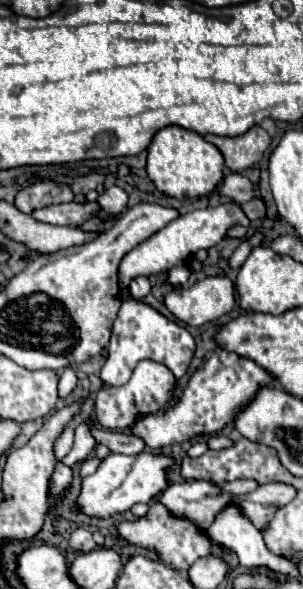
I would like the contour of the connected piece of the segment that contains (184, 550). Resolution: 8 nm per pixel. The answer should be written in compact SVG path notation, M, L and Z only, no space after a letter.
M161 502L151 504L149 512L133 522L127 520L119 520L115 522L115 528L119 532L121 538L125 538L129 544L135 544L139 548L151 550L159 556L159 560L177 570L177 572L187 572L189 566L201 558L201 556L209 556L213 552L213 542L207 538L207 534L203 530L199 530L191 520L183 518L183 516L173 516Z

